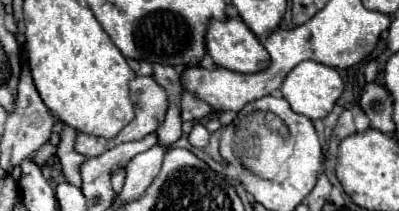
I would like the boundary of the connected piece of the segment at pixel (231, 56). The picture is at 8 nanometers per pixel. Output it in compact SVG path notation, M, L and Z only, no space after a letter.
M242 18L212 20L206 34L208 54L222 68L240 74L254 74L270 64L266 48Z

